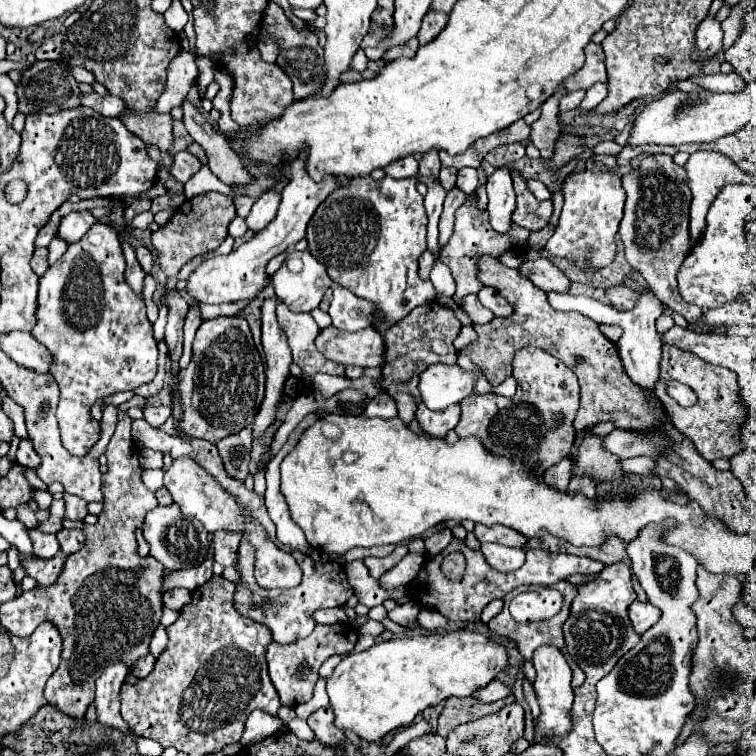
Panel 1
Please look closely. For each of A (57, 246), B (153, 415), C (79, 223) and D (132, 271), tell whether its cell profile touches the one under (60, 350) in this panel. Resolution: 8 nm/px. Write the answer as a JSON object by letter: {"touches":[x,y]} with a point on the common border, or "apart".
{"A":{"touches":[63,252]},"B":"apart","C":{"touches":[84,234]},"D":{"touches":[124,270]}}

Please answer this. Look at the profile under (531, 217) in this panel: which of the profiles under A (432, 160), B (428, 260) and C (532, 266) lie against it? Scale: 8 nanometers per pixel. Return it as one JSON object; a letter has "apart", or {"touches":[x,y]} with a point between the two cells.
{"A":"apart","B":"apart","C":"apart"}

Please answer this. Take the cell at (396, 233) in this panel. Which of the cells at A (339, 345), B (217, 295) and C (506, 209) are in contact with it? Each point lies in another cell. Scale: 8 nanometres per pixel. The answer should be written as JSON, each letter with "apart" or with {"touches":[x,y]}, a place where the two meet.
{"A":{"touches":[378,329]},"B":{"touches":[316,209]},"C":"apart"}

